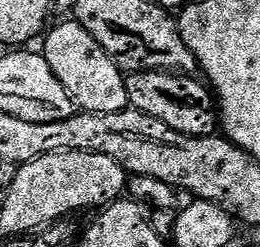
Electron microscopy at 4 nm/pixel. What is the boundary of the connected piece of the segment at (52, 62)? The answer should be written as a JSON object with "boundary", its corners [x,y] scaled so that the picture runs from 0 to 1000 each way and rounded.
{"boundary":[[[265,85],[208,109],[165,146],[162,219],[177,263],[208,279],[208,312],[238,328],[238,360],[269,377],[277,413],[296,437],[308,449],[396,466],[496,445],[485,304],[438,247],[438,231],[423,231],[423,215],[408,215],[408,198],[392,198],[392,182],[377,182],[377,166],[346,150],[346,134],[331,134],[315,97]]]}

